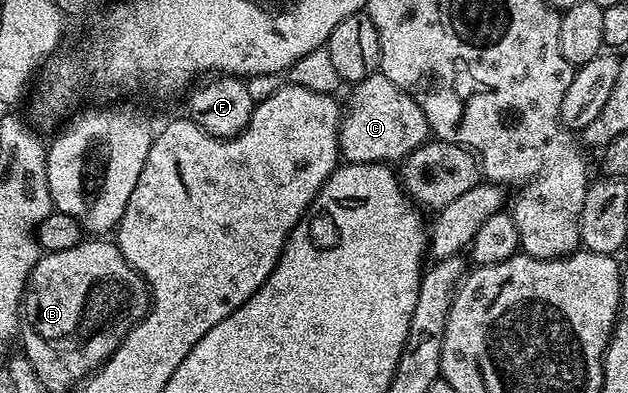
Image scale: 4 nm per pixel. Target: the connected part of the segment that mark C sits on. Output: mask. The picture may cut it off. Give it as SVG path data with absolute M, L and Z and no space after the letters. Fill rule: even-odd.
M381 73L370 74L353 84L352 91L354 100L350 111L348 107L345 112L340 132L340 155L345 162L394 165L427 142L431 129L420 105L416 105L408 93L392 85L388 77Z

